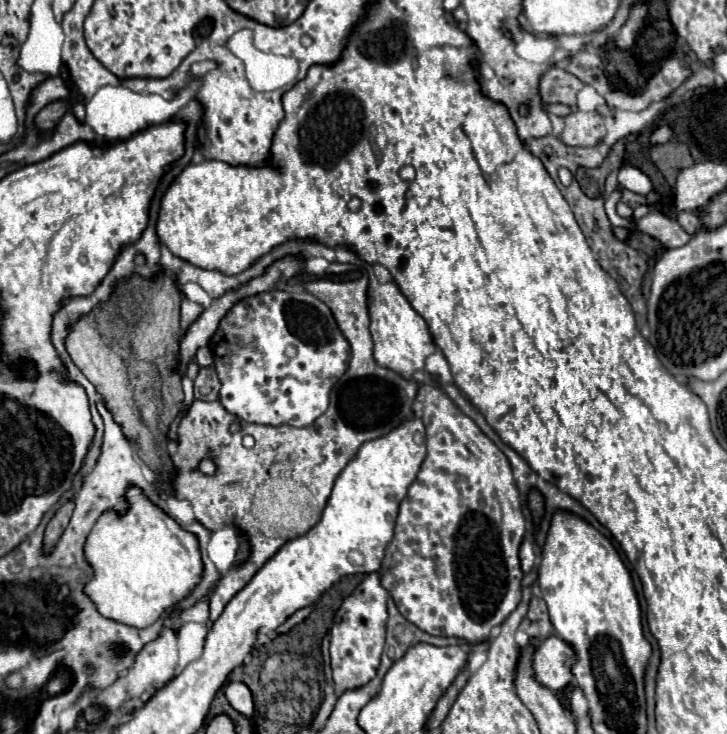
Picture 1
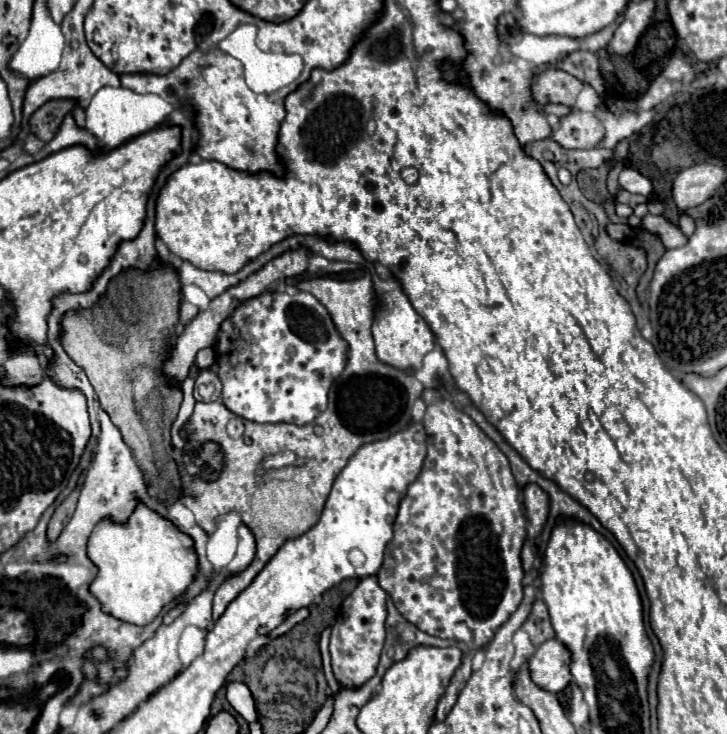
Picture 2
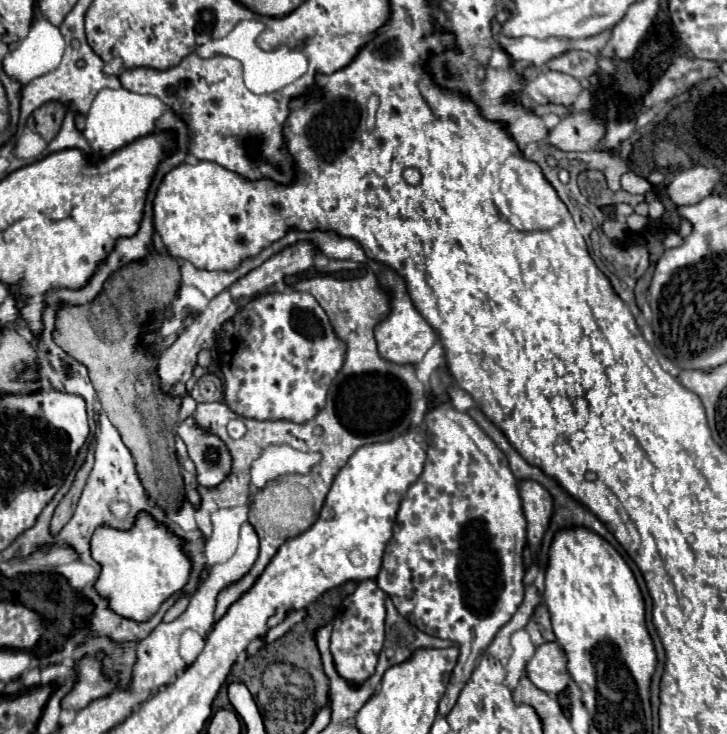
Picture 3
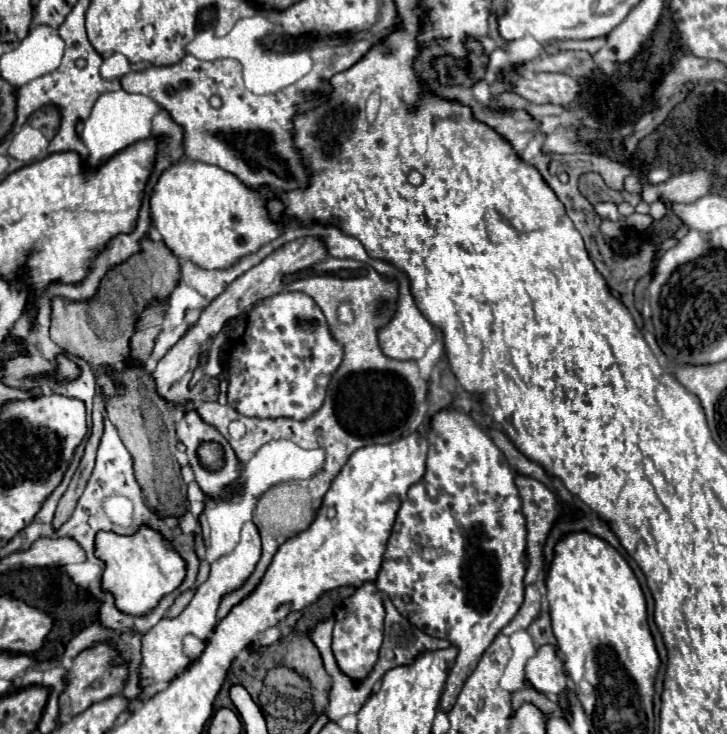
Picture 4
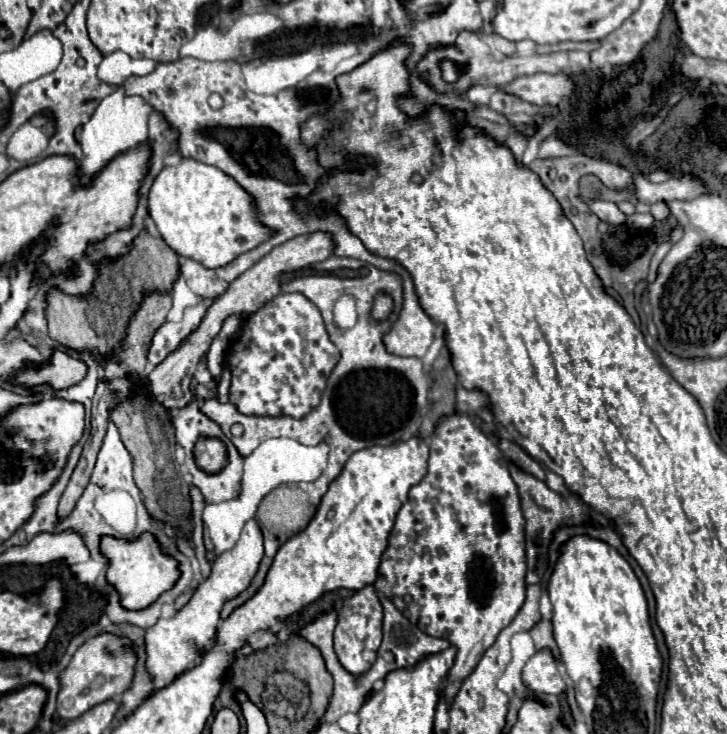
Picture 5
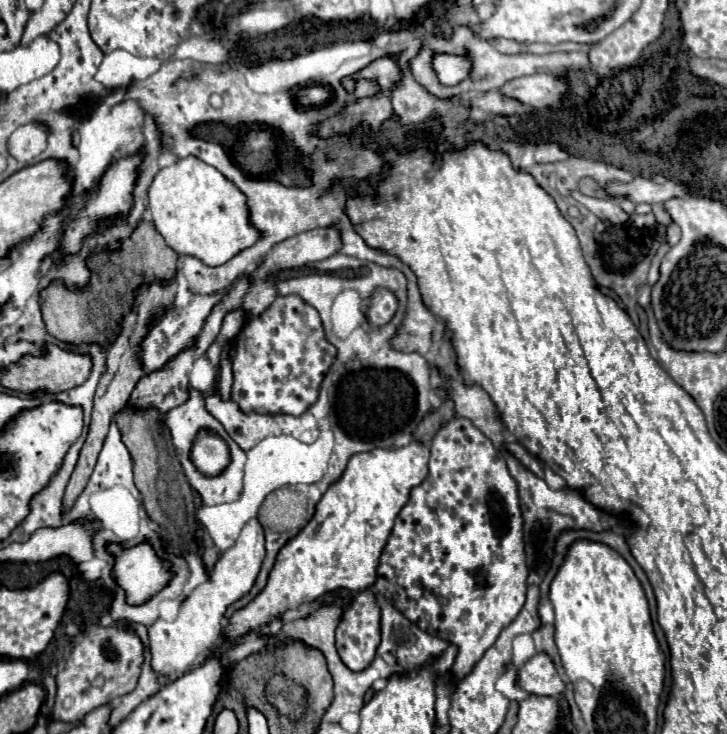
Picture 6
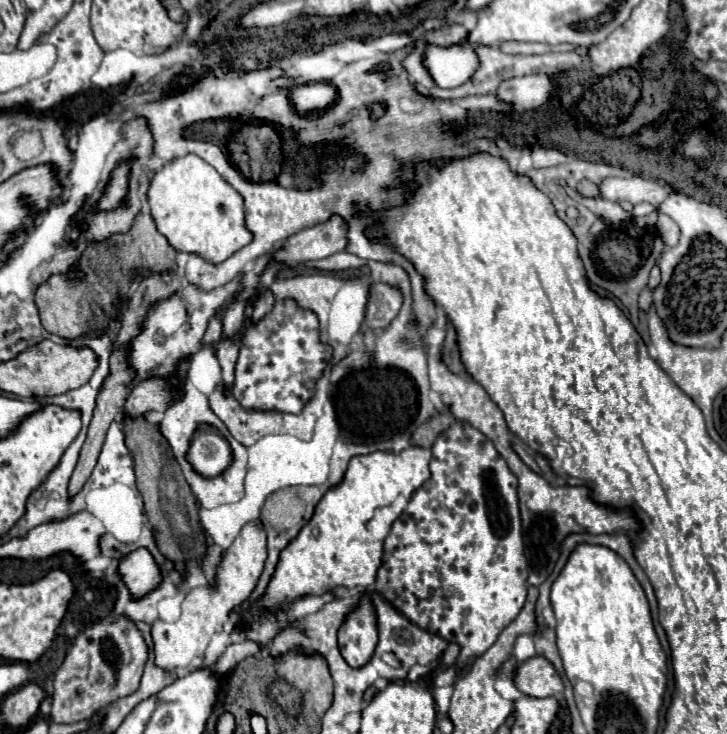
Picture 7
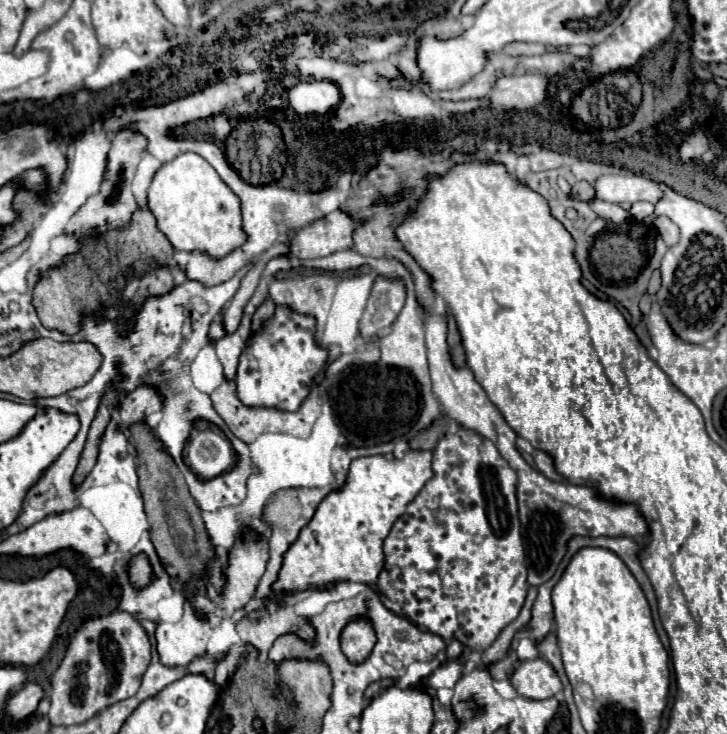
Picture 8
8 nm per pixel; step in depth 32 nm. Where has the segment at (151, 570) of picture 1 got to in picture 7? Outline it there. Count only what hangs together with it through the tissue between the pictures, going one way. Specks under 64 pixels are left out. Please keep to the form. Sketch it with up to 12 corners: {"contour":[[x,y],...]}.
{"contour":[[144,548],[120,562],[134,598],[160,582],[158,566]]}

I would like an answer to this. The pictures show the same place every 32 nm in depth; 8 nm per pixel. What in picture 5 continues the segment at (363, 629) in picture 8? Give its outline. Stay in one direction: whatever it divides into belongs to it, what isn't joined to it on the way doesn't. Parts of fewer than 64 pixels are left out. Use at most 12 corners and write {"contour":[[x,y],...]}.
{"contour":[[374,586],[344,600],[334,648],[348,672],[374,664],[382,606]]}

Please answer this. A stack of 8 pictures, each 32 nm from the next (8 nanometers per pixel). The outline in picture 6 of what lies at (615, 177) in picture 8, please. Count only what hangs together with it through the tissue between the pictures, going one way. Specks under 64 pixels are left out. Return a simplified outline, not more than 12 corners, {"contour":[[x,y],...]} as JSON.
{"contour":[[642,176],[630,182],[608,182],[610,198],[662,204],[686,196],[682,184],[666,180],[656,184]]}

